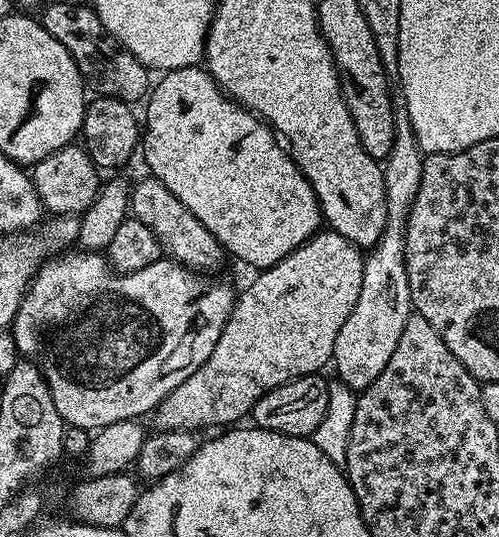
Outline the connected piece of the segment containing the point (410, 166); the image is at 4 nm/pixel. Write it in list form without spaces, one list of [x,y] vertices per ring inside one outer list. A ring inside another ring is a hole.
[[[393,93],[392,105],[396,112],[394,144],[382,162],[386,188],[386,228],[375,246],[367,251],[362,272],[362,292],[358,292],[358,304],[354,304],[350,316],[346,316],[346,324],[342,324],[342,332],[338,332],[338,340],[334,340],[331,360],[331,365],[336,366],[335,377],[354,392],[364,390],[378,380],[382,368],[390,364],[394,348],[398,348],[398,336],[402,336],[406,320],[414,312],[406,276],[404,241],[410,208],[414,204],[414,196],[418,196],[418,184],[422,184],[426,155],[420,149],[418,136],[414,136],[403,94]]]

